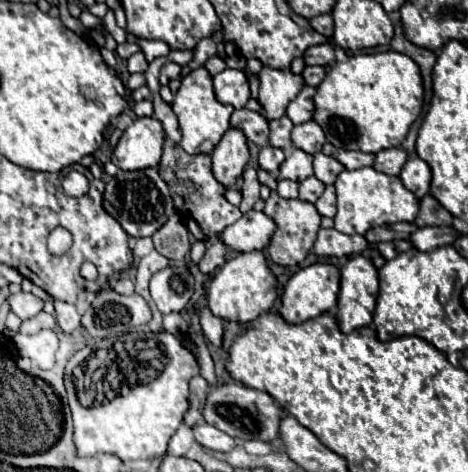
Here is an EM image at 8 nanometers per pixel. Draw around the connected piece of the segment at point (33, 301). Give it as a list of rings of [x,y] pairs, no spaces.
[[[15,293],[15,295],[9,295],[9,305],[11,305],[11,311],[19,317],[19,319],[31,319],[33,315],[37,315],[41,309],[43,309],[43,301],[31,293]]]

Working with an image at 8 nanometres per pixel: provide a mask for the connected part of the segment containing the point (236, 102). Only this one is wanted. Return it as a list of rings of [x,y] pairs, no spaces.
[[[225,69],[213,77],[213,89],[217,101],[231,105],[233,109],[243,109],[249,101],[249,81],[243,71]]]

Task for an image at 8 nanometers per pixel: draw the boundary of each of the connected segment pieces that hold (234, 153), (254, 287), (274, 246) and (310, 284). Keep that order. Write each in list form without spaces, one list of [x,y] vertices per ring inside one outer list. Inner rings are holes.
[[[229,129],[215,147],[215,151],[211,153],[211,159],[215,179],[227,189],[235,187],[237,179],[241,177],[249,161],[249,147],[245,135],[237,129]]]
[[[249,251],[231,257],[211,279],[207,291],[207,305],[215,317],[223,323],[251,323],[255,317],[267,313],[277,299],[277,279],[269,271],[263,251]]]
[[[271,189],[271,195],[265,201],[263,213],[267,217],[271,217],[277,225],[277,229],[267,245],[267,261],[281,265],[281,267],[291,267],[291,265],[301,263],[307,257],[307,253],[313,249],[313,243],[315,243],[315,237],[319,231],[321,217],[319,217],[317,209],[311,203],[305,203],[301,199],[283,199],[275,193],[275,189]],[[285,253],[287,253],[287,257],[285,257]]]
[[[315,263],[301,271],[297,271],[285,285],[283,297],[281,297],[281,309],[279,315],[291,323],[301,325],[307,319],[319,317],[327,311],[333,311],[337,305],[337,293],[339,293],[339,269],[329,263]]]

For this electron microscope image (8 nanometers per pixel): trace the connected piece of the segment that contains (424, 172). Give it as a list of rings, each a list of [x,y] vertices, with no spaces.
[[[415,157],[415,159],[409,159],[409,161],[405,163],[405,167],[403,167],[401,173],[399,173],[399,179],[403,181],[403,185],[405,185],[411,193],[415,193],[415,197],[423,199],[423,197],[429,193],[431,169],[429,169],[429,165],[427,165],[423,159]]]

